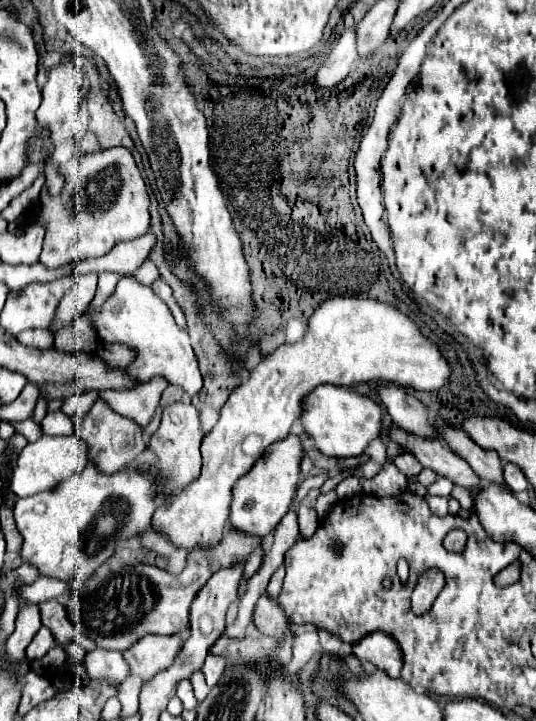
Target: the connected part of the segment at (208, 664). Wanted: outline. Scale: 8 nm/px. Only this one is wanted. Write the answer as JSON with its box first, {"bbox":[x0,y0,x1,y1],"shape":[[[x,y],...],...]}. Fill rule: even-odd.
{"bbox":[202,654,226,688],"shape":[[[214,654],[206,656],[206,662],[204,662],[204,666],[202,666],[202,674],[204,674],[206,684],[208,684],[210,688],[216,686],[216,682],[220,680],[220,676],[222,676],[222,672],[224,672],[224,666],[226,666],[226,660],[224,660],[222,656],[214,656]]]}

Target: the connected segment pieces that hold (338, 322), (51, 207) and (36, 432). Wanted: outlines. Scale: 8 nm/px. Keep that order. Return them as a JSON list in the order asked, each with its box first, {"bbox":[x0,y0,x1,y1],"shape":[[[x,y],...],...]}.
[{"bbox":[152,298,450,548],"shape":[[[330,298],[322,302],[308,322],[308,332],[304,340],[296,344],[282,344],[272,354],[264,356],[260,364],[250,370],[250,376],[240,384],[224,404],[219,421],[203,438],[200,446],[202,467],[198,480],[190,482],[182,492],[170,498],[170,504],[160,506],[154,512],[152,528],[162,530],[176,546],[196,548],[214,546],[224,536],[228,510],[232,502],[232,486],[250,470],[250,466],[260,458],[260,454],[274,442],[286,438],[296,420],[300,420],[304,398],[318,384],[336,386],[356,386],[360,382],[388,382],[400,388],[414,388],[424,392],[436,392],[450,382],[450,362],[442,354],[440,346],[424,336],[420,328],[396,306],[370,300],[370,298]]]},{"bbox":[38,146,150,268],"shape":[[[116,146],[108,150],[100,150],[96,154],[82,154],[70,160],[66,168],[60,170],[66,176],[66,190],[60,198],[44,196],[42,206],[38,206],[38,216],[46,222],[46,236],[44,248],[40,254],[40,262],[48,268],[64,266],[68,262],[78,262],[86,258],[100,258],[108,254],[116,242],[132,240],[150,230],[150,200],[146,192],[144,178],[134,162],[134,156],[128,148]]]},{"bbox":[14,418,44,442],"shape":[[[32,418],[14,424],[14,428],[16,428],[16,432],[24,434],[28,438],[28,442],[36,442],[36,438],[40,438],[40,434],[44,434],[42,432],[42,426],[36,424],[36,422],[32,422]]]}]

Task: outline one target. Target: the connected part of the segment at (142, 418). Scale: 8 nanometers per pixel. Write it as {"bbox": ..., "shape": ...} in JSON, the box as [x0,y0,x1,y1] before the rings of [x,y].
{"bbox":[100,378,168,428],"shape":[[[152,378],[144,384],[140,384],[136,390],[126,392],[114,392],[106,390],[100,392],[100,398],[116,412],[124,416],[132,416],[142,428],[146,428],[152,419],[152,414],[160,402],[160,394],[168,386],[166,378]]]}

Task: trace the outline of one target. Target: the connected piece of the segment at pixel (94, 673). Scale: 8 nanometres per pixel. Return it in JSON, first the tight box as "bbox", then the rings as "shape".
{"bbox":[86,650,128,682],"shape":[[[94,650],[86,652],[86,670],[90,678],[118,678],[122,682],[128,678],[128,662],[124,662],[124,656],[120,652],[108,652],[108,650]]]}

